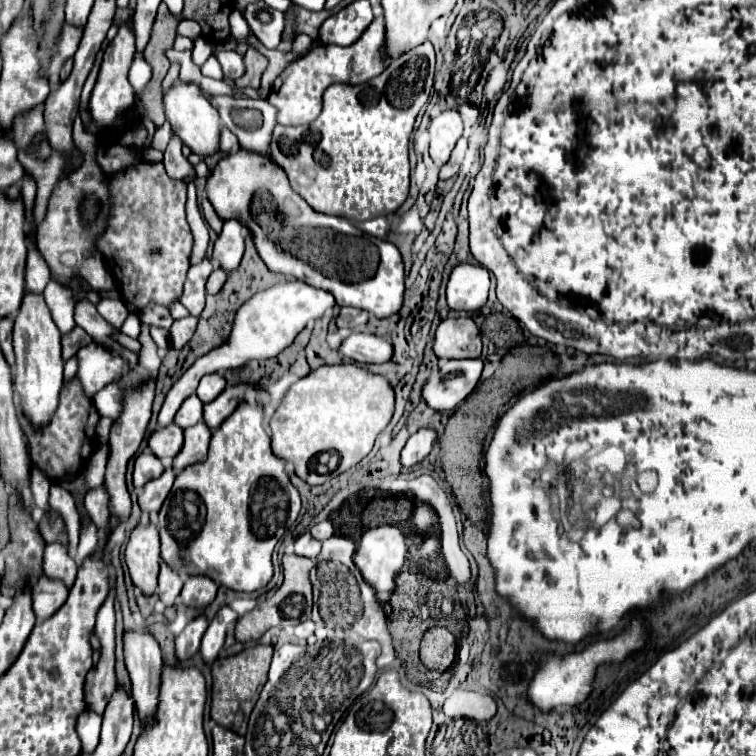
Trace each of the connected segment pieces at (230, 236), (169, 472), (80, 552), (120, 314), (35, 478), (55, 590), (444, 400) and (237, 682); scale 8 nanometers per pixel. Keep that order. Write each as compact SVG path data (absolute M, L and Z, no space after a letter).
M226 220L222 228L222 236L218 236L214 244L214 254L226 272L238 268L244 254L244 224L240 220Z
M168 466L160 478L150 480L142 488L142 492L138 496L138 504L140 504L142 512L152 514L152 512L158 512L162 508L166 496L170 494L170 486L174 484L174 478L176 478L176 472L172 466Z
M91 520L87 527L80 531L79 538L79 545L75 556L77 566L80 566L85 558L98 546L98 531Z
M102 298L96 304L96 310L98 310L98 314L102 314L102 318L106 322L110 322L116 328L120 328L122 322L126 320L126 316L128 316L128 310L126 310L124 302L122 300L114 300L114 298Z
M32 464L32 472L30 472L30 492L32 492L32 500L34 506L42 512L48 510L48 490L50 490L50 480L46 478L44 470L38 470L36 464Z
M42 576L34 586L32 586L32 610L36 614L36 620L48 620L68 598L68 588L58 582Z
M448 360L422 390L426 404L438 412L458 406L478 384L482 360Z
M256 644L252 648L242 650L236 656L230 658L220 658L212 664L212 704L210 704L210 716L216 720L220 726L234 730L236 734L244 736L246 734L246 724L248 716L258 700L258 694L262 692L266 678L268 678L268 668L272 660L272 646Z

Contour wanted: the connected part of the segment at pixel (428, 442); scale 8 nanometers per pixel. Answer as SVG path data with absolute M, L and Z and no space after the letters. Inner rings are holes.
M420 428L414 436L408 438L408 442L406 442L404 450L402 450L402 464L406 468L410 468L410 466L422 462L430 454L430 450L436 444L436 440L438 440L436 430Z

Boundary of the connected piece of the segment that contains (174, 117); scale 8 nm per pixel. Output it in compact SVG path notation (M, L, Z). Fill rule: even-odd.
M186 82L186 84L174 84L166 94L164 94L164 110L166 110L166 120L170 122L172 130L180 136L180 140L198 156L210 156L218 150L218 138L222 130L222 122L218 118L218 110L206 100L202 94L200 86Z

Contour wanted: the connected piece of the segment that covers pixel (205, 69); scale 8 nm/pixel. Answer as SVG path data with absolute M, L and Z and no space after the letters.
M208 58L204 64L202 64L202 74L208 76L208 78L216 78L216 80L224 80L224 74L222 74L222 66L218 64L216 58Z

